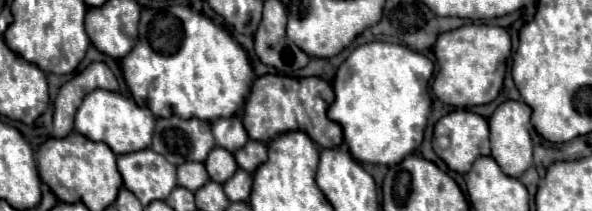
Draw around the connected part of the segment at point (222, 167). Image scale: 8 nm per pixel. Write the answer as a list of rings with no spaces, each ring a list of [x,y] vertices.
[[[214,148],[208,156],[208,160],[204,162],[204,166],[210,174],[210,180],[220,182],[220,184],[224,184],[228,178],[232,178],[232,174],[238,170],[238,164],[236,164],[232,152],[228,152],[224,148]]]

